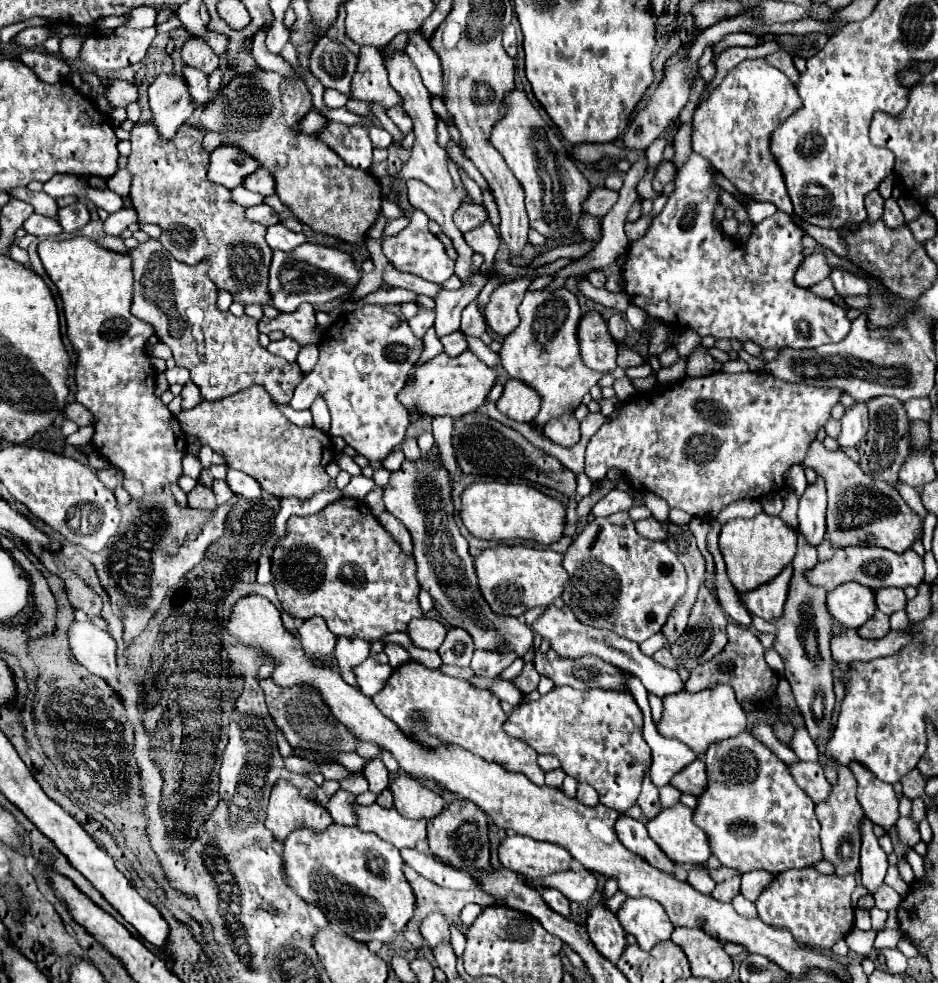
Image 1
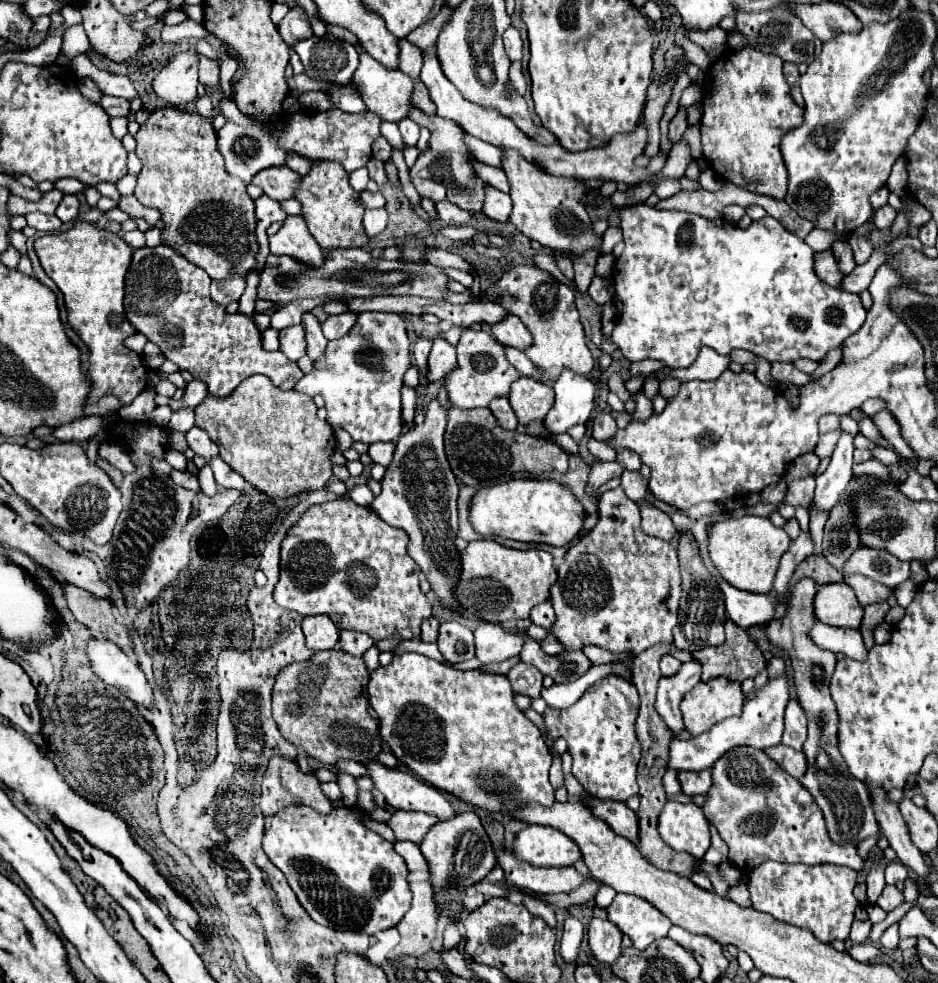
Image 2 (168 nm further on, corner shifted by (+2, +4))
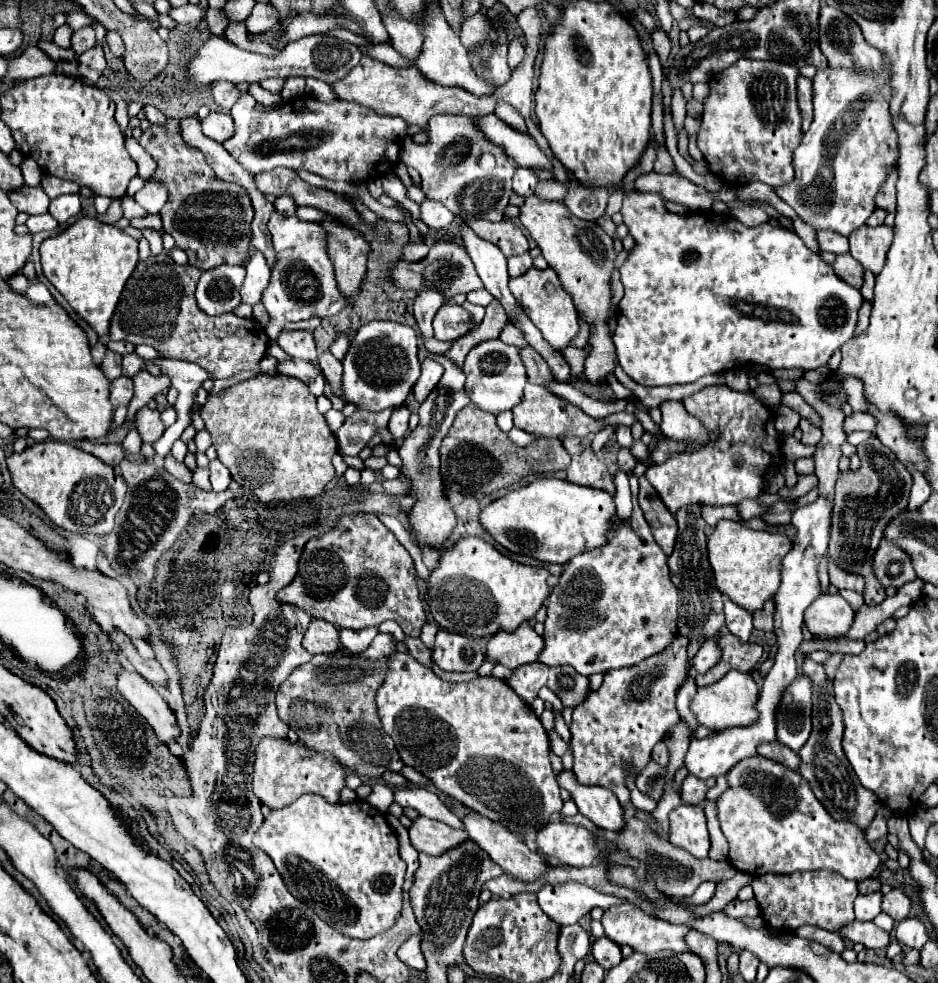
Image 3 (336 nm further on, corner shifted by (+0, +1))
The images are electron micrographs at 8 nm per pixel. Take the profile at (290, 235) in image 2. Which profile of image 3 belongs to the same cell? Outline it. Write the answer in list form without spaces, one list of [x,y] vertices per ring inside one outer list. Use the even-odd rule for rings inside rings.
[[[272,212],[268,230],[274,240],[276,262],[272,266],[270,284],[262,294],[262,304],[270,314],[270,324],[266,328],[266,334],[270,340],[276,340],[276,336],[284,328],[284,322],[330,318],[344,308],[344,298],[336,286],[334,266],[326,254],[328,232],[320,224]]]

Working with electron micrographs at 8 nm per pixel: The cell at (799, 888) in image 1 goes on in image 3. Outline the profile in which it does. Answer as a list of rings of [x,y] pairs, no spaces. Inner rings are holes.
[[[798,872],[796,876],[764,874],[752,880],[752,888],[764,922],[780,932],[796,932],[804,924],[838,932],[840,926],[854,920],[852,904],[858,896],[858,884],[836,876],[836,872]]]

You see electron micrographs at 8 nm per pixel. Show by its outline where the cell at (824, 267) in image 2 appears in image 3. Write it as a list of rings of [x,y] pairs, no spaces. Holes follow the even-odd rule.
[[[822,252],[820,254],[824,262],[828,262],[834,272],[846,280],[848,284],[852,284],[854,288],[862,288],[862,282],[864,282],[864,266],[852,258],[850,254],[828,254],[828,252]]]

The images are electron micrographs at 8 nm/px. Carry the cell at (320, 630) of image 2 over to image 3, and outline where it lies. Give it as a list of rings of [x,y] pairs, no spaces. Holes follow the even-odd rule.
[[[314,618],[304,634],[302,644],[310,654],[332,654],[336,648],[340,648],[338,628],[320,618]]]

